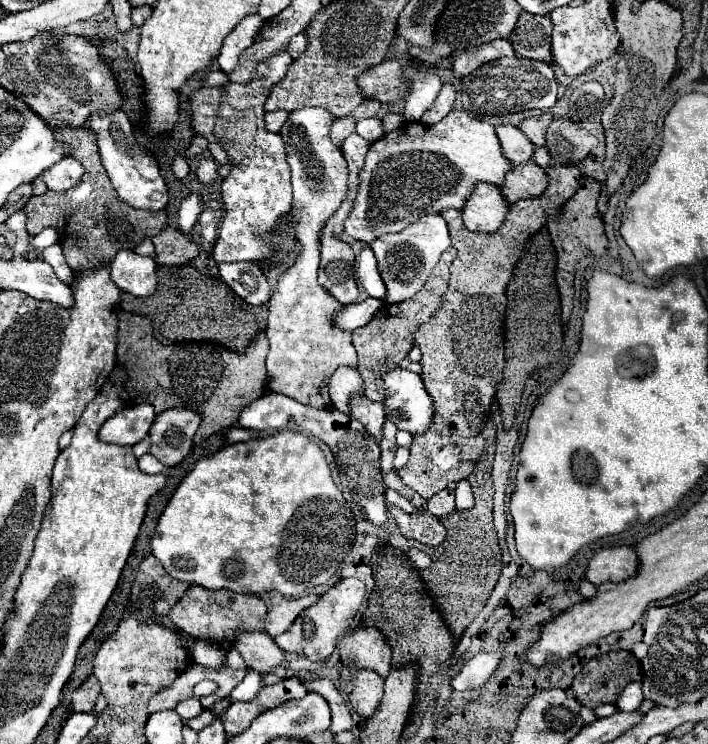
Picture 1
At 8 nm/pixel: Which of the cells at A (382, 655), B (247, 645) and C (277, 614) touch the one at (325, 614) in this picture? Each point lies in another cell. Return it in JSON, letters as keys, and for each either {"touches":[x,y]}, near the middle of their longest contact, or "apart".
{"A":{"touches":[341,635]},"B":{"touches":[276,644]},"C":{"touches":[297,616]}}

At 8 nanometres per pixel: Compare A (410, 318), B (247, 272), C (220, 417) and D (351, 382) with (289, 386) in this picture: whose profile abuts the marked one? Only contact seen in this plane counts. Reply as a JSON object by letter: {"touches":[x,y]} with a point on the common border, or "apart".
{"A":{"touches":[355,349]},"B":{"touches":[270,297]},"C":{"touches":[266,358]},"D":{"touches":[331,377]}}

